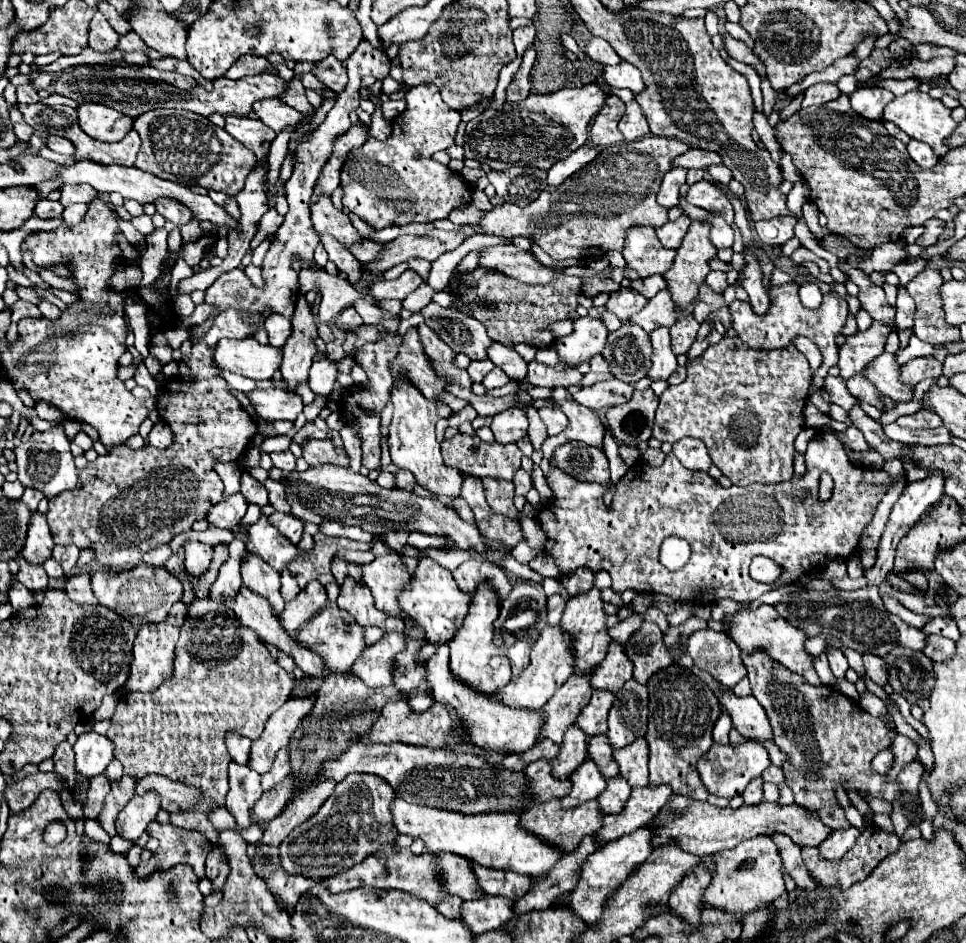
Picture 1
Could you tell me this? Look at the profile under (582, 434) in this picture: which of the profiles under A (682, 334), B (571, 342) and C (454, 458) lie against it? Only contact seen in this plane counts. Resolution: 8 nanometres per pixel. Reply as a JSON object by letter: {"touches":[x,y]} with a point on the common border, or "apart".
{"A":"apart","B":"apart","C":"apart"}

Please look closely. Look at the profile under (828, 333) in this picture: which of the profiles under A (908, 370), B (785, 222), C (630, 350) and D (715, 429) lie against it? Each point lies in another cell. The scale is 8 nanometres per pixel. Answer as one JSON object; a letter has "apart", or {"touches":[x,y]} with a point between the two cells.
{"A":"apart","B":"apart","C":"apart","D":{"touches":[762,348]}}

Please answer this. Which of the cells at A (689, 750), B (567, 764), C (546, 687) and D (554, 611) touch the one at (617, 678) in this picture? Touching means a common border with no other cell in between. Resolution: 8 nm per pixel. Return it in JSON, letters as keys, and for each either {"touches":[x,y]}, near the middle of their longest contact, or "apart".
{"A":"apart","B":"apart","C":"apart","D":"apart"}

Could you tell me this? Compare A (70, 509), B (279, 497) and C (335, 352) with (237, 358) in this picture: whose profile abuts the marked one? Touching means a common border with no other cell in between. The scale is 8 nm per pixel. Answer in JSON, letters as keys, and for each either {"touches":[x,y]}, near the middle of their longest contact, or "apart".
{"A":{"touches":[217,345]},"B":"apart","C":"apart"}

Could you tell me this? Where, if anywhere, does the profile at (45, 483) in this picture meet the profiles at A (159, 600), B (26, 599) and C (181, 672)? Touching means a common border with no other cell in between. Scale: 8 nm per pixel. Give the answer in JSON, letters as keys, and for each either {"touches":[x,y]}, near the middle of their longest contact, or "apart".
{"A":"apart","B":"apart","C":"apart"}

